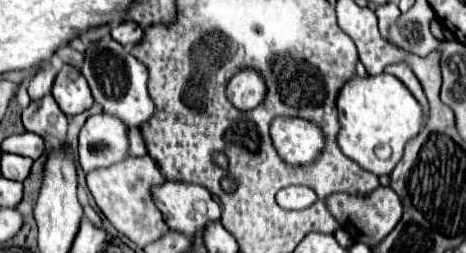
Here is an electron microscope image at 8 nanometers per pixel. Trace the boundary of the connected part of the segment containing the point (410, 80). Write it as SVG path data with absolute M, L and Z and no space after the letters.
M397 63L397 65L389 65L387 69L385 69L387 73L391 73L391 75L395 75L409 91L411 91L411 95L421 103L421 107L423 107L423 111L425 111L425 119L429 117L429 105L427 105L427 97L425 97L425 93L423 93L423 89L421 89L421 83L417 81L417 77L413 75L413 71L405 65L405 63Z

